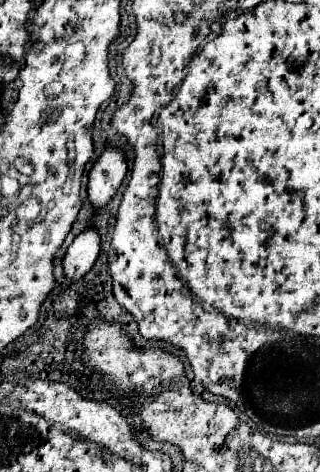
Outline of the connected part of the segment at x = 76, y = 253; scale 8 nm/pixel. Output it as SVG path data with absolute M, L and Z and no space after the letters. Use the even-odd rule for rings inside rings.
M88 229L80 233L68 247L62 267L64 267L64 277L74 283L82 279L94 265L96 257L100 253L100 235L94 229Z

